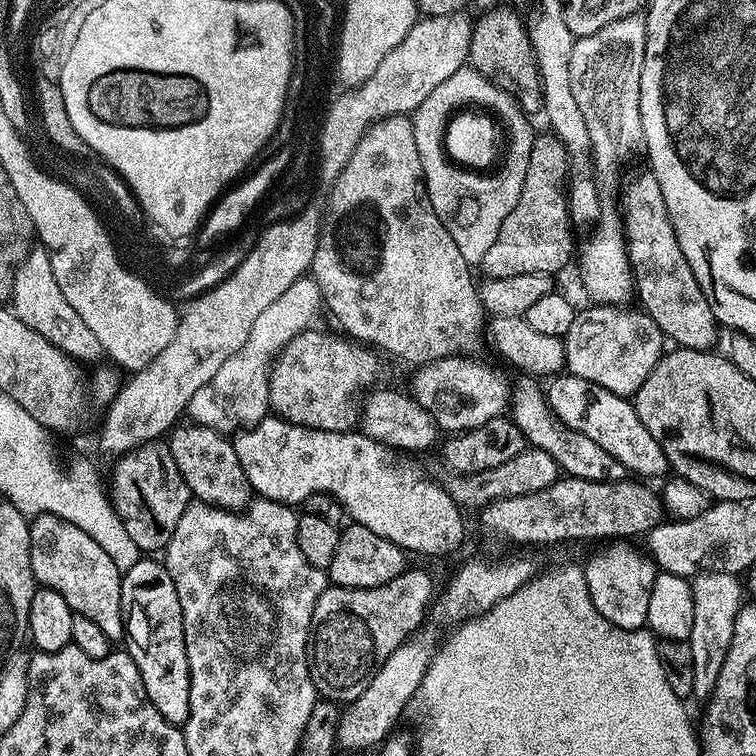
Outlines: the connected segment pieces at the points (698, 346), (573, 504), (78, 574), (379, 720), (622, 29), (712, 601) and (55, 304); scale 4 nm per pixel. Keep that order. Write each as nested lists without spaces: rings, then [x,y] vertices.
[[[644,170],[641,176],[634,177],[625,186],[620,208],[624,245],[628,247],[634,296],[637,301],[640,299],[639,307],[658,322],[662,334],[673,345],[703,352],[715,349],[718,325],[710,310],[710,302],[706,294],[702,294],[702,286],[698,286],[698,278],[694,278],[694,270],[690,270],[682,246],[678,246],[666,210],[666,198],[662,198],[662,186],[658,186],[658,178],[654,178],[651,170]]]
[[[571,478],[557,479],[555,484],[551,484],[546,490],[540,490],[534,494],[522,494],[518,498],[506,498],[505,500],[495,500],[490,505],[487,505],[479,513],[480,524],[492,536],[497,536],[500,540],[509,540],[512,544],[564,544],[567,540],[604,540],[602,542],[624,542],[628,536],[643,537],[655,524],[661,523],[662,517],[665,515],[664,506],[659,495],[656,496],[648,488],[643,488],[643,483],[632,482],[636,484],[628,484],[629,482],[621,482],[619,484],[610,484],[608,482],[590,482],[589,480],[574,480]]]
[[[42,514],[31,521],[32,529],[30,530],[30,544],[32,553],[30,554],[30,566],[34,570],[34,578],[37,585],[42,588],[49,588],[62,598],[72,607],[73,613],[82,618],[90,618],[110,638],[113,642],[120,642],[125,639],[124,635],[124,611],[122,610],[122,586],[120,577],[122,575],[120,568],[114,566],[114,558],[86,534],[86,530],[78,530],[70,522],[58,518],[55,514]]]
[[[421,627],[400,644],[398,650],[394,650],[394,654],[386,658],[382,670],[374,674],[374,682],[370,682],[366,690],[362,690],[362,694],[358,694],[358,698],[343,709],[336,731],[336,742],[341,749],[344,747],[372,750],[393,735],[395,728],[392,727],[399,722],[404,711],[409,711],[412,695],[418,690],[433,656],[438,651],[436,632],[428,627]]]
[[[637,14],[612,22],[589,36],[581,36],[573,46],[570,83],[590,134],[592,163],[597,173],[614,171],[627,156],[641,151],[644,143],[640,83],[647,37],[647,19]]]
[[[703,572],[692,580],[692,593],[694,594],[694,630],[690,630],[687,640],[690,654],[694,654],[694,690],[692,696],[707,701],[714,686],[718,682],[718,674],[722,674],[722,662],[726,662],[726,654],[730,650],[730,642],[734,638],[734,622],[739,614],[746,592],[742,587],[742,580],[735,572]]]
[[[43,246],[33,247],[17,270],[10,307],[18,319],[26,322],[30,330],[42,334],[42,338],[49,340],[73,360],[85,362],[84,360],[101,359],[98,338],[94,338],[90,326],[82,322],[82,317],[75,312],[74,306],[70,306],[66,298],[62,298],[62,289],[58,287],[58,281],[54,278],[54,270],[50,270],[48,251]]]

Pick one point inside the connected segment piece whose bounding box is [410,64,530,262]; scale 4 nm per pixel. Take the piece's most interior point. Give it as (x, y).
(472, 205)

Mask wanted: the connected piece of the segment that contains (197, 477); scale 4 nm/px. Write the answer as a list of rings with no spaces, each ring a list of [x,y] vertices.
[[[180,422],[172,429],[166,443],[170,454],[174,454],[174,463],[177,464],[182,478],[186,478],[186,486],[199,503],[213,504],[216,508],[225,508],[227,512],[241,511],[252,503],[254,493],[246,478],[246,470],[242,470],[242,462],[238,462],[238,454],[234,454],[232,441],[225,433],[214,430],[210,426]]]

